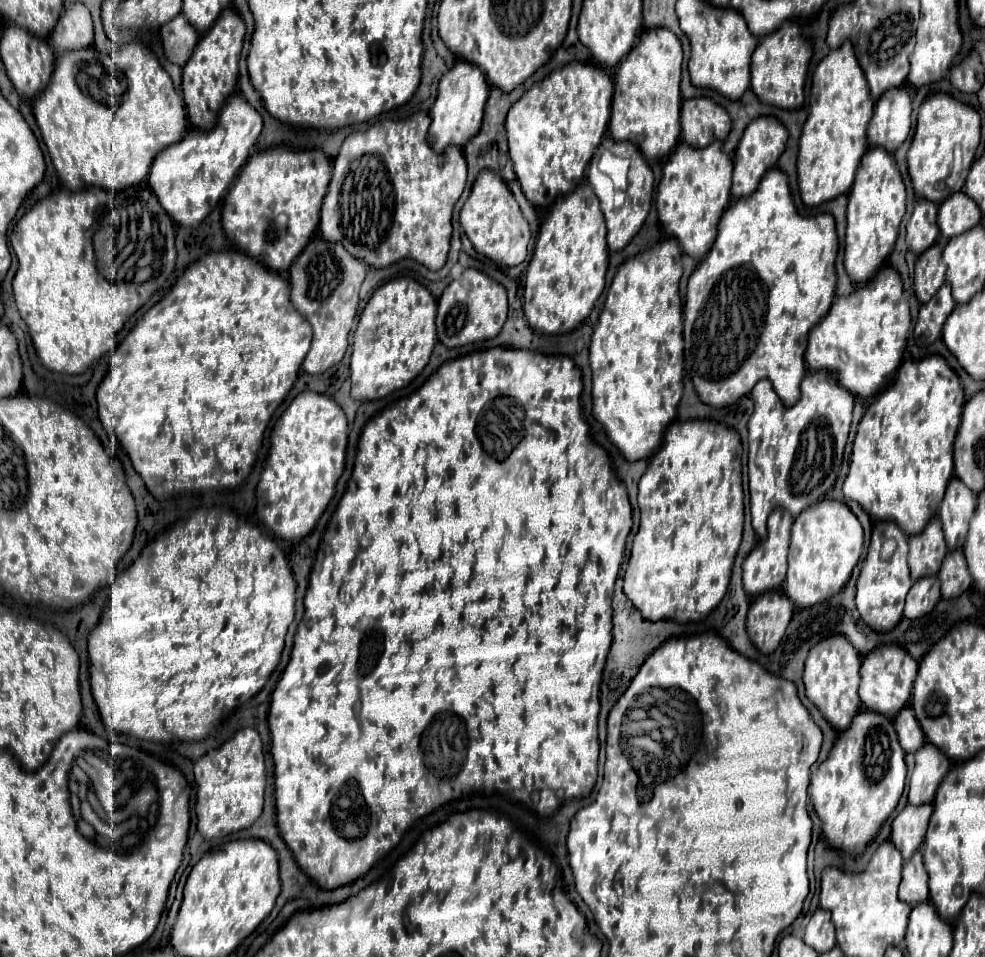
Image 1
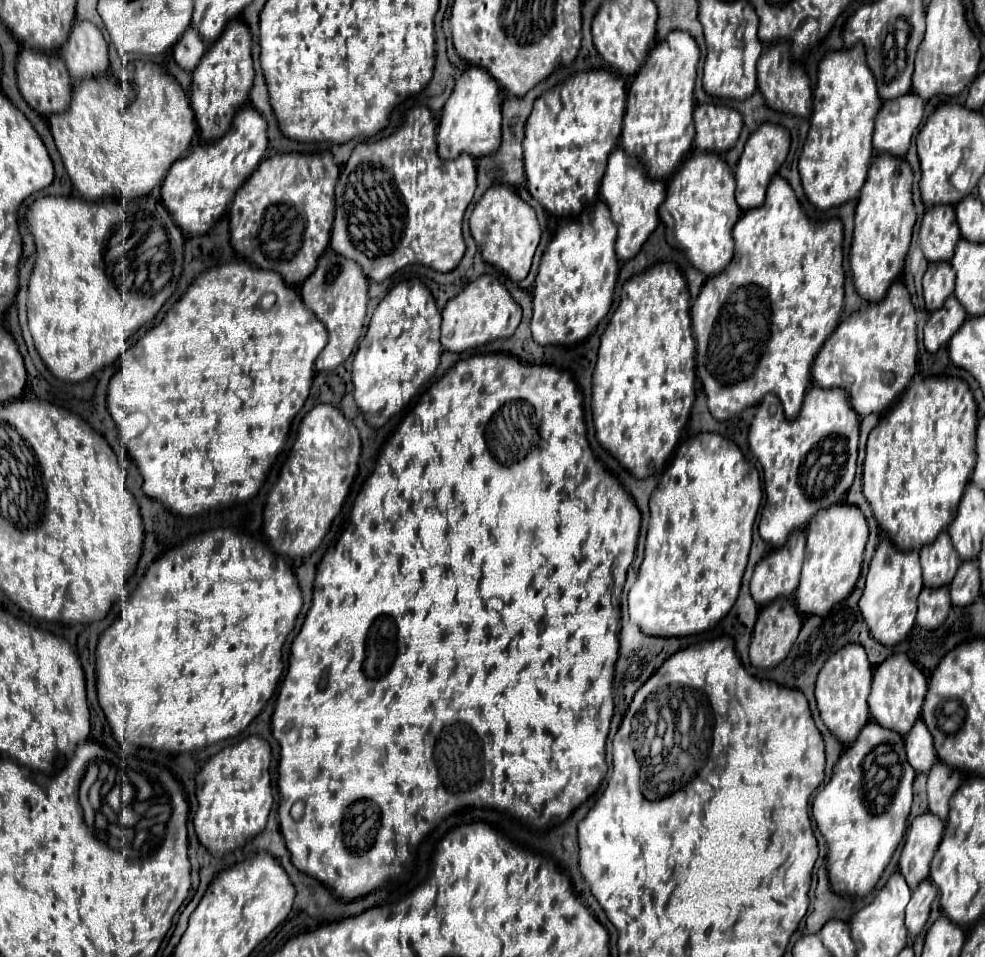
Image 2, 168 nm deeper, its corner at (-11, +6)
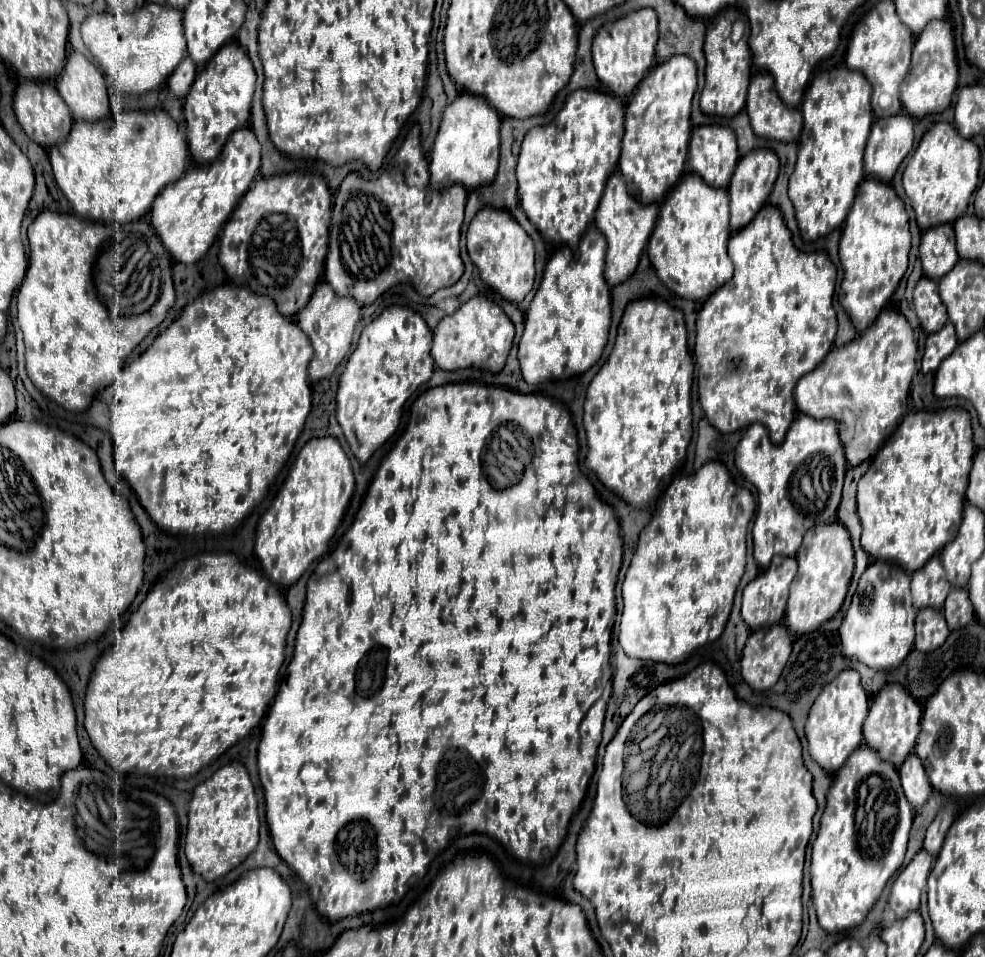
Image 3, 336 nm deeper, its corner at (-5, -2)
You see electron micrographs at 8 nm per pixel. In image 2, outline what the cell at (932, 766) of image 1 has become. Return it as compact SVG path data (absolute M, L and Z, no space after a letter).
M937 762L927 780L927 798L929 798L929 812L939 816L943 822L947 822L949 816L949 800L961 786L963 774L957 770L947 770L943 762Z

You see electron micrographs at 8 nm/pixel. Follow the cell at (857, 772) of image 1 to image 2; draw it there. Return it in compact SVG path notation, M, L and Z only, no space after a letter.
M869 722L855 740L855 746L843 752L833 768L831 782L813 802L817 828L827 842L827 878L835 894L843 898L865 898L875 888L905 836L913 802L913 778L915 770L911 770L907 762L905 740L899 738L899 734L891 734L891 730L883 730L883 726L875 726L875 722Z

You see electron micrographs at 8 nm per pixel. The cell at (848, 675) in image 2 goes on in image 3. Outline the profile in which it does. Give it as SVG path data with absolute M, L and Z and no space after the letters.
M851 668L841 670L837 674L837 678L833 678L833 682L825 684L821 694L815 698L813 710L809 710L805 734L809 740L809 752L811 752L813 760L819 762L827 772L835 774L845 764L849 754L863 744L861 728L863 728L867 710L869 710L869 696L865 694L865 690L861 686L859 672L855 672Z

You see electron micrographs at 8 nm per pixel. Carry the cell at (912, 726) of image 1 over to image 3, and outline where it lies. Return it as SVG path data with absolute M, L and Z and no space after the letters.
M915 752L909 754L909 758L901 764L899 774L901 774L901 784L903 784L903 790L905 790L909 804L911 806L925 804L933 788L929 786L925 766L921 766L921 758L917 758Z

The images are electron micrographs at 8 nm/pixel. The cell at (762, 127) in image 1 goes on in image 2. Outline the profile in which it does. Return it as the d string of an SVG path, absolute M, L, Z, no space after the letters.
M761 124L747 140L745 150L737 162L737 204L741 210L753 210L759 208L765 202L767 186L771 178L779 172L781 164L785 162L789 152L789 134L785 128L775 126L775 124Z

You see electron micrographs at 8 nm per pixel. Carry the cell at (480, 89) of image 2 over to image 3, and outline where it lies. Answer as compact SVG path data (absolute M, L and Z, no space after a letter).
M461 92L443 112L443 120L441 120L441 128L437 132L433 150L431 150L431 184L433 188L441 190L445 186L451 186L455 182L461 182L465 188L475 188L479 184L491 182L495 178L497 166L499 166L499 124L501 124L501 116L497 114L497 110L493 110L491 106L487 106L487 102L483 98L477 98L473 94Z

